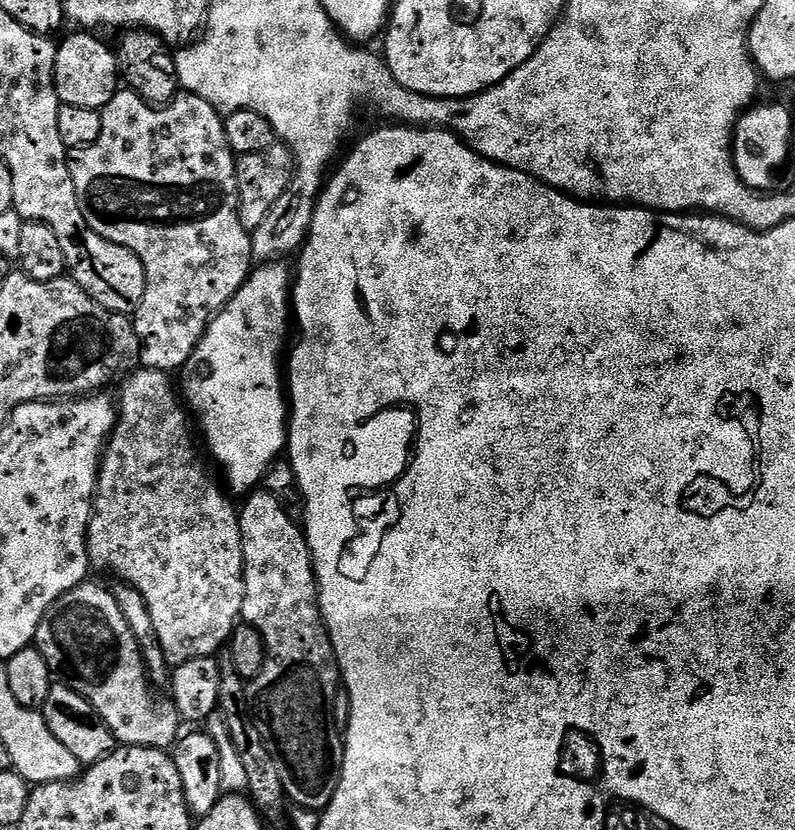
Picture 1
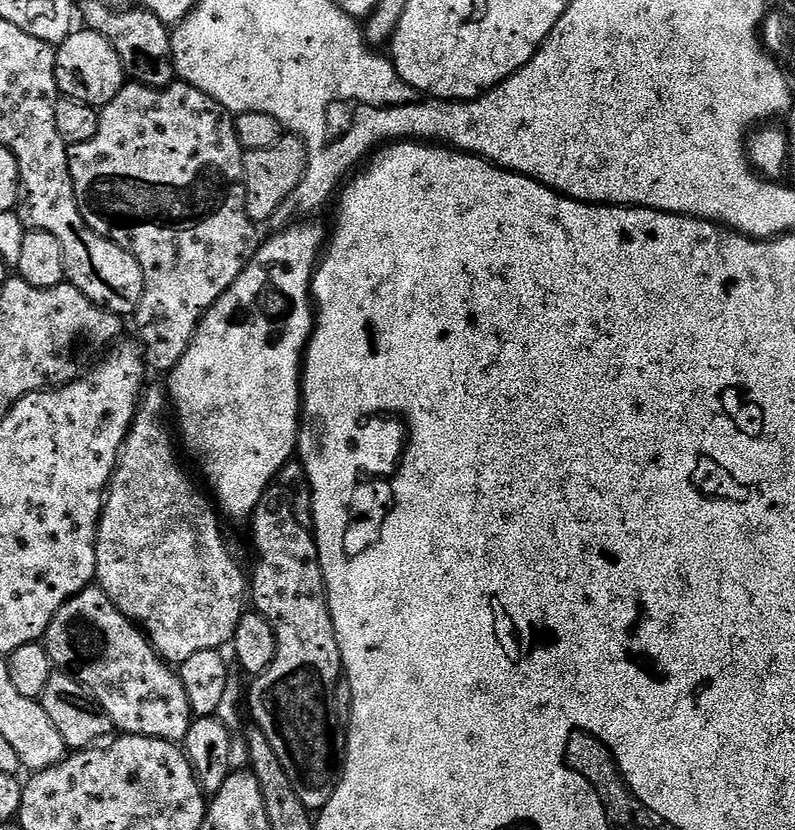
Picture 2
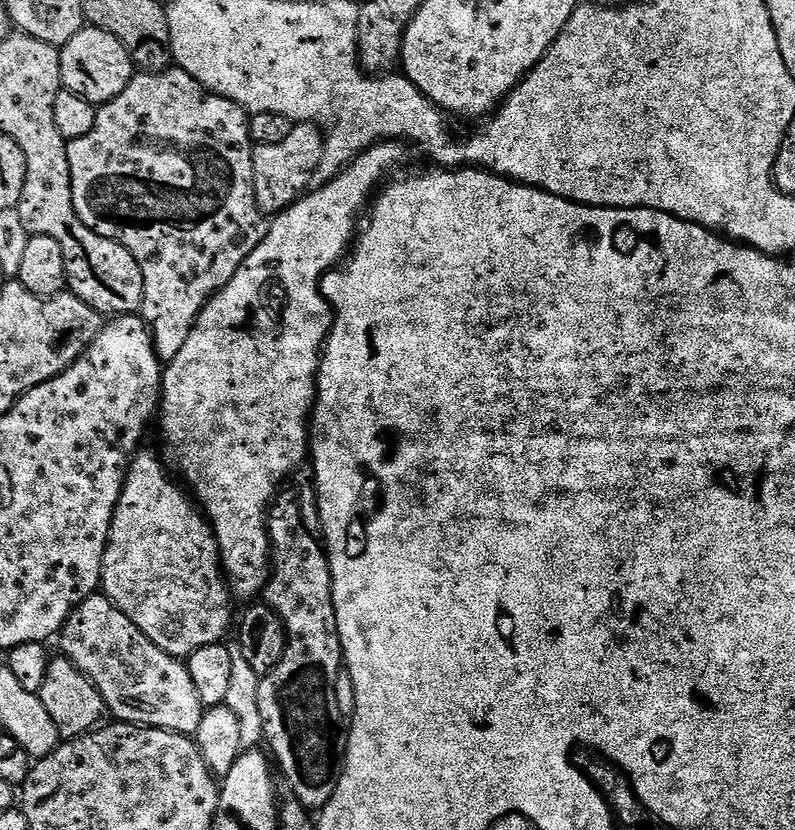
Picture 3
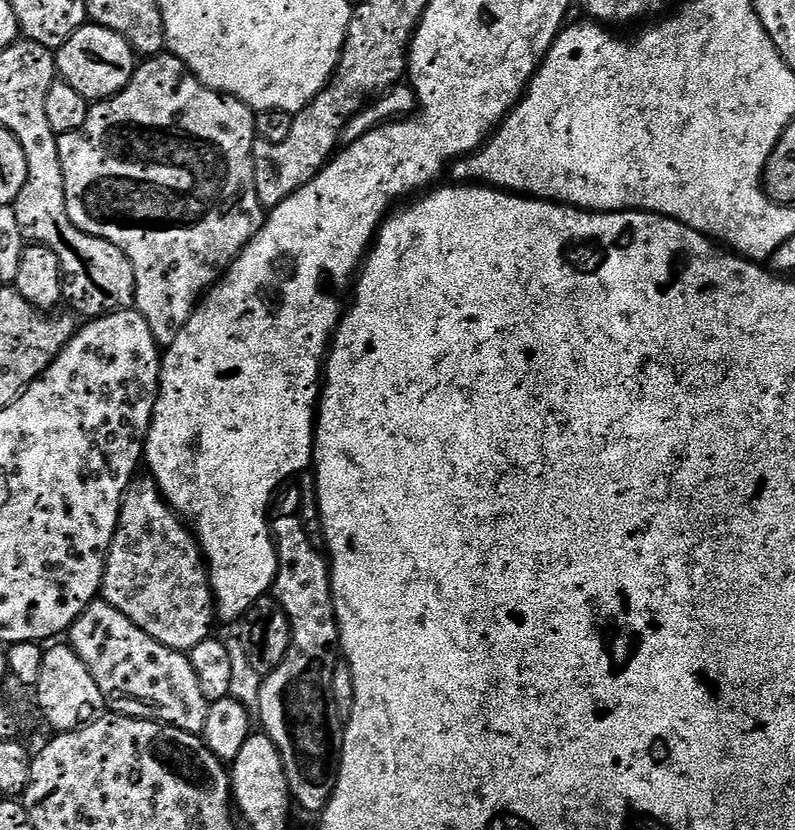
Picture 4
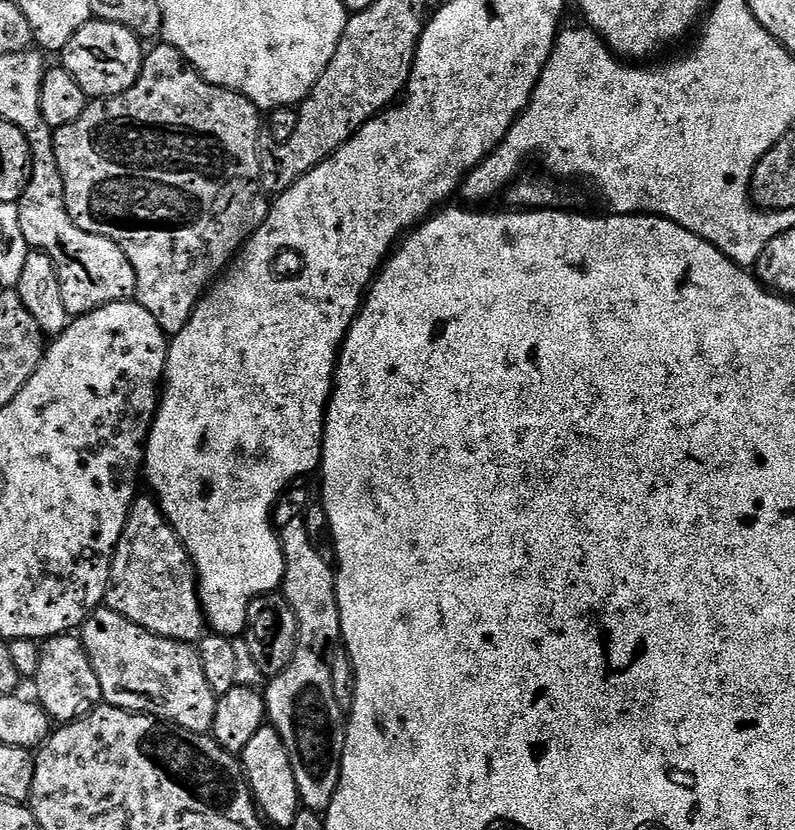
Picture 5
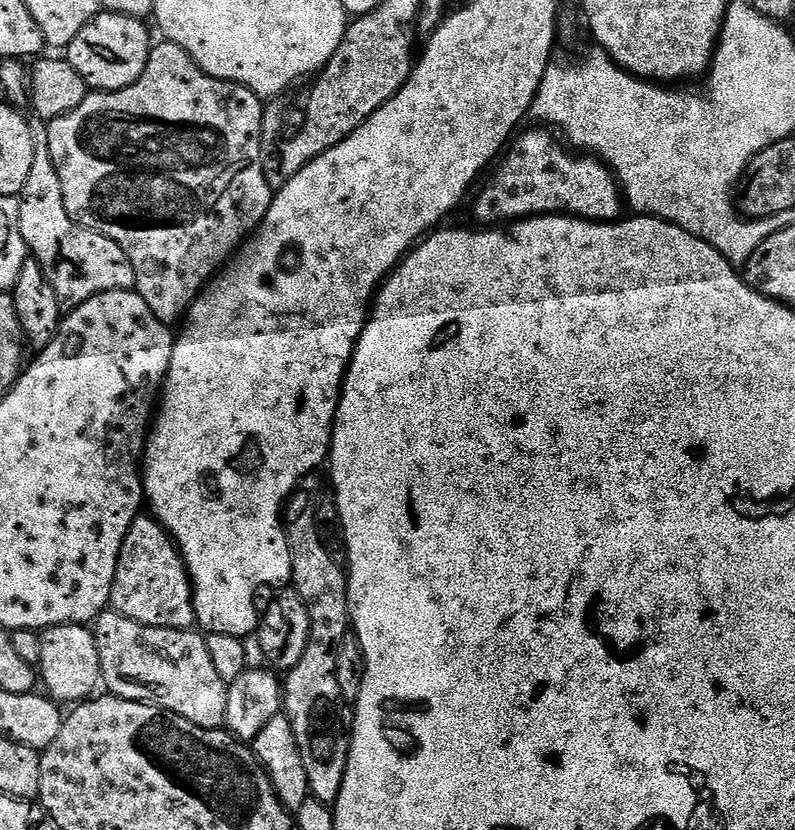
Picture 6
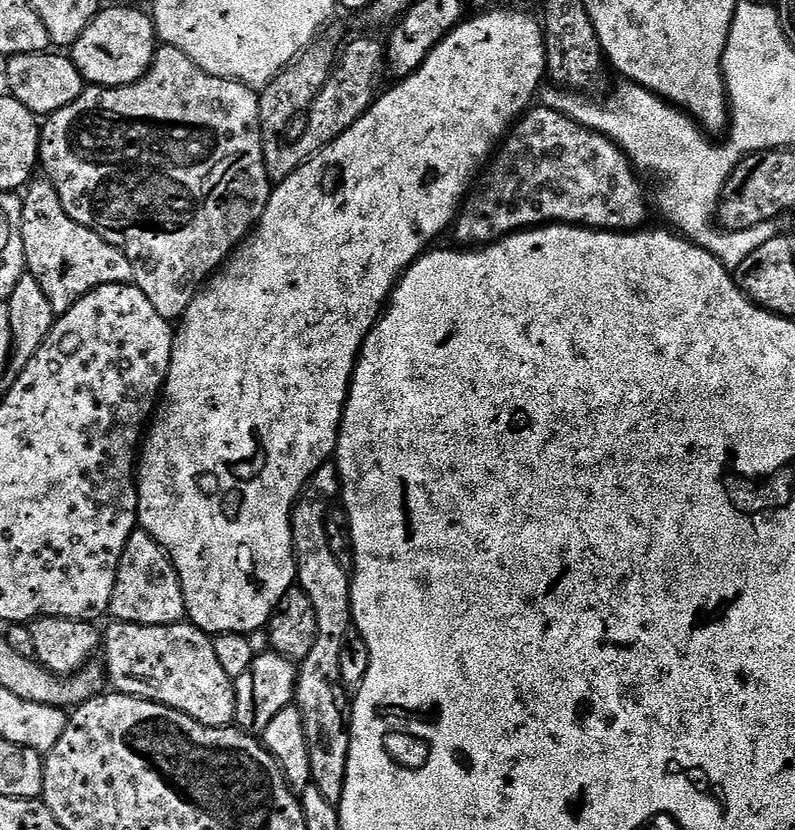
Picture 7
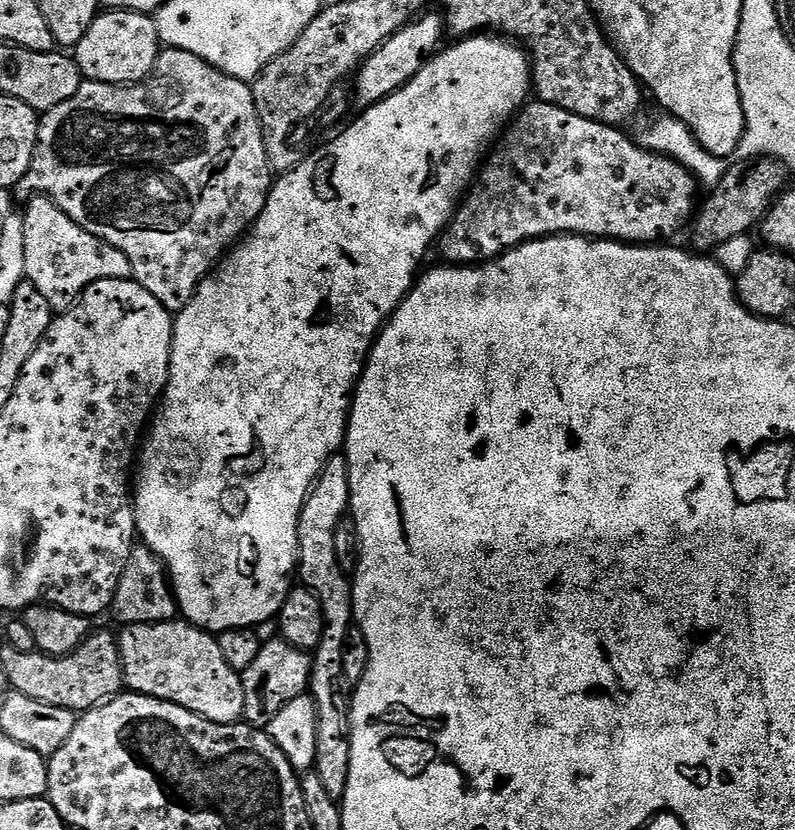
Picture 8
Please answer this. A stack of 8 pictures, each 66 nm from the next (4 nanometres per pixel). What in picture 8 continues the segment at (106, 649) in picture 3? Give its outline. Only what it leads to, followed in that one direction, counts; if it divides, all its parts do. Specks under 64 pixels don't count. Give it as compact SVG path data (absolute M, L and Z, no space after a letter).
M180 618L161 624L129 624L119 630L120 661L128 692L174 702L210 722L239 724L244 720L243 675L226 662L213 633Z

